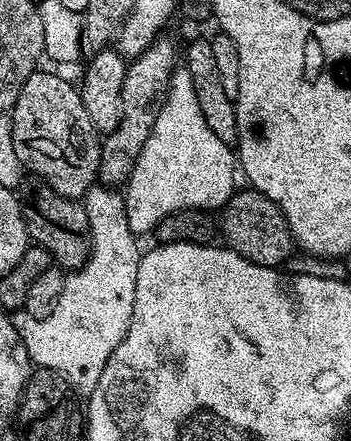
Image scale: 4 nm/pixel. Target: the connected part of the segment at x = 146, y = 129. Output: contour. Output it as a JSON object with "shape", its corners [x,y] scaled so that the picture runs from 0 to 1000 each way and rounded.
{"shape":[[[473,82],[442,84],[430,102],[416,104],[362,145],[342,206],[348,268],[330,297],[299,304],[288,322],[291,349],[279,372],[276,408],[299,422],[348,424],[370,408],[387,379],[387,361],[444,279],[444,261],[456,261],[479,224],[496,161],[513,147],[513,102],[507,111],[504,98]]]}

